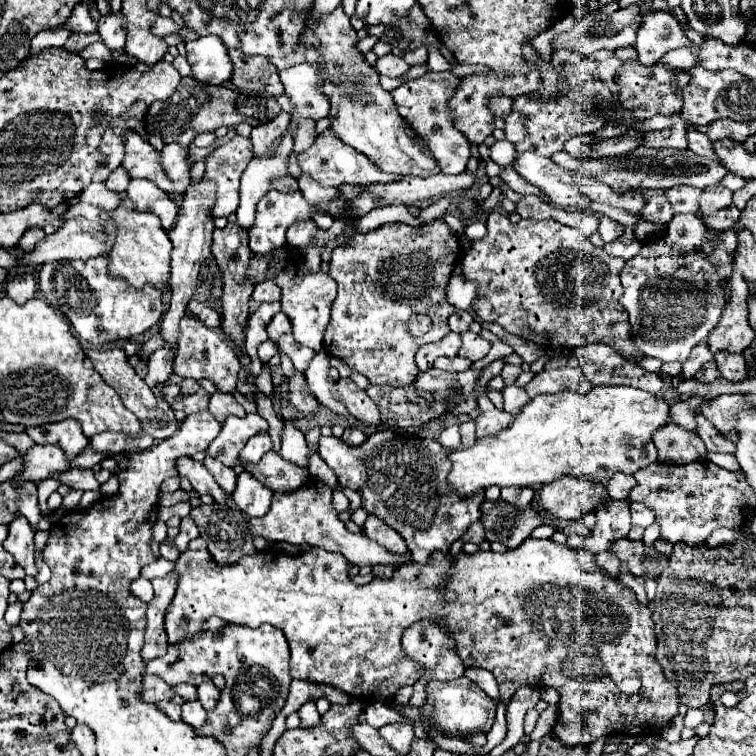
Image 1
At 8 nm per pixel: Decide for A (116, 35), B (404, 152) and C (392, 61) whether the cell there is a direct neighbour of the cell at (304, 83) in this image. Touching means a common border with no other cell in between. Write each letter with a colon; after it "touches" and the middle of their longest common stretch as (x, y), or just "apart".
A: apart
B: touches (319, 84)
C: apart

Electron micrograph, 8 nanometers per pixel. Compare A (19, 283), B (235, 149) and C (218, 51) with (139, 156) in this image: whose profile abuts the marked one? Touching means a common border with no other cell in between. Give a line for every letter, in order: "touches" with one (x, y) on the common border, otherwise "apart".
A: apart
B: apart
C: apart

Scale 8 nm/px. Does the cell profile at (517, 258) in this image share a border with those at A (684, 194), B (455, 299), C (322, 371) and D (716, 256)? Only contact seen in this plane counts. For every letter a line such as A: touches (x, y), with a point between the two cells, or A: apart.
A: apart
B: touches (476, 289)
C: apart
D: touches (627, 313)

